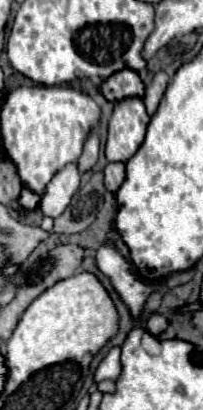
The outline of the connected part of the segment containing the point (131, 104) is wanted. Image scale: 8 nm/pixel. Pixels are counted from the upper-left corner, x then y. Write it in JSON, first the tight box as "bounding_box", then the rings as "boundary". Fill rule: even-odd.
{"bounding_box":[106,97,150,163],"boundary":[[[128,97],[114,105],[108,123],[106,159],[126,163],[142,145],[150,117],[140,97]]]}

